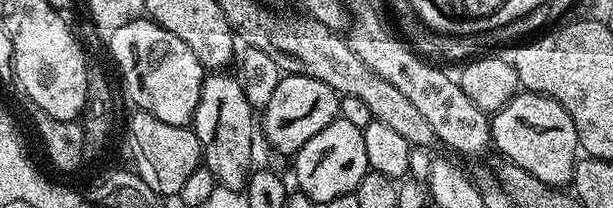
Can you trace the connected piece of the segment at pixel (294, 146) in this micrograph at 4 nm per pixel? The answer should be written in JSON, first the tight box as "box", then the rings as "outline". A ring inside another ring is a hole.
{"box":[261,74,340,157],"outline":[[[284,74],[277,89],[270,98],[268,107],[261,111],[261,135],[267,138],[267,143],[275,151],[287,157],[294,156],[295,152],[309,141],[309,137],[317,137],[325,125],[329,125],[339,115],[340,95],[325,81],[317,81],[317,77],[304,75]]]}

